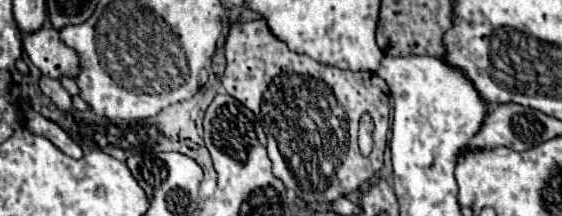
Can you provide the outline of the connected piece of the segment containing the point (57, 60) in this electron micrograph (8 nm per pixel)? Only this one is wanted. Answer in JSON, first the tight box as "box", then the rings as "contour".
{"box":[23,28,79,78],"contour":[[[41,28],[39,32],[25,34],[23,48],[47,78],[75,78],[79,72],[79,58],[75,50],[67,48],[59,40],[59,32],[53,28]]]}

